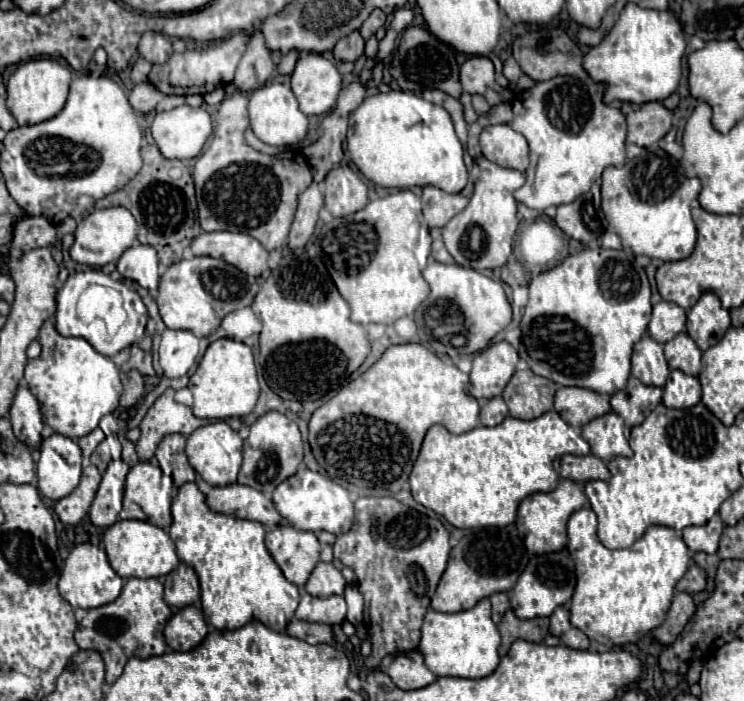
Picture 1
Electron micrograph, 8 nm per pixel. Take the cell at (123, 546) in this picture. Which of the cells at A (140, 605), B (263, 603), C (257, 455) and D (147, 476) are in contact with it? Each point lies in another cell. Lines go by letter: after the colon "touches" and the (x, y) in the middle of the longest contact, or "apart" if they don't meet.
A: touches (144, 578)
B: touches (174, 544)
C: apart
D: touches (145, 521)

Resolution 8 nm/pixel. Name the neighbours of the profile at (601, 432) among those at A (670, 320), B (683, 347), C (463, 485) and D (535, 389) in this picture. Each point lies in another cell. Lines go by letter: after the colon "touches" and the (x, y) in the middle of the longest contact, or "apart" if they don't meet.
A: apart
B: apart
C: touches (585, 440)
D: apart

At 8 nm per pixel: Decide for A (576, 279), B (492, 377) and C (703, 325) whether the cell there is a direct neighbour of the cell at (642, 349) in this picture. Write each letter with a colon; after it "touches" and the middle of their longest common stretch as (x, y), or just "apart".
A: touches (631, 354)
B: apart
C: apart

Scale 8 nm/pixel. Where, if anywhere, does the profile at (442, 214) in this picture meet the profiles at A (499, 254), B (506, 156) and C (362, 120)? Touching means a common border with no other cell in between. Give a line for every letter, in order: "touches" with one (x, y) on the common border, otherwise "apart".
A: touches (456, 214)
B: apart
C: touches (441, 189)

